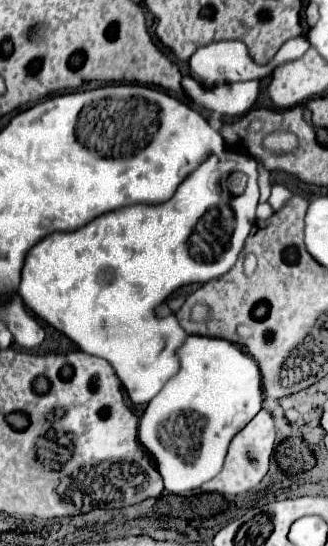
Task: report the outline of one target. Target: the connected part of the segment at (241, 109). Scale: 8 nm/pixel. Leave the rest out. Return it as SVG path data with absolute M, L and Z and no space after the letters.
M187 75L181 83L185 83L185 93L193 99L195 105L229 117L245 115L259 97L259 81L205 87Z

